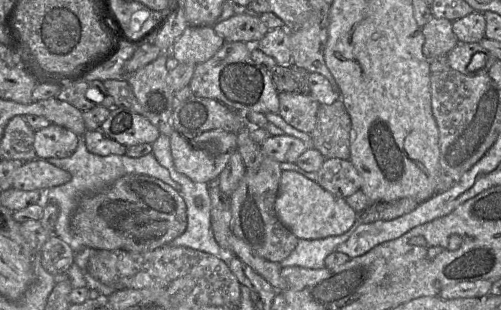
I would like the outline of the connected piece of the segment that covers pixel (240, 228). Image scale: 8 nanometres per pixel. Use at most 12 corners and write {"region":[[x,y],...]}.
{"region":[[268,156],[229,196],[232,232],[280,263],[296,237],[277,217]]}

